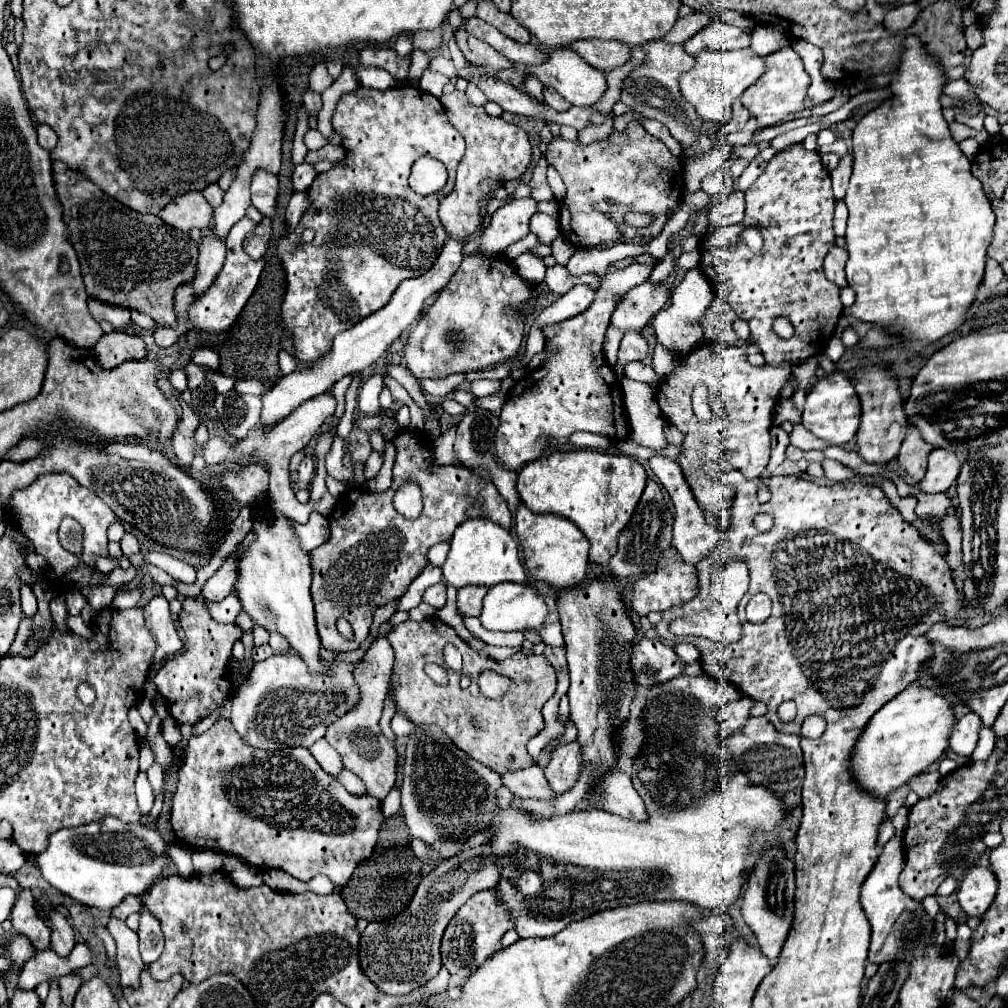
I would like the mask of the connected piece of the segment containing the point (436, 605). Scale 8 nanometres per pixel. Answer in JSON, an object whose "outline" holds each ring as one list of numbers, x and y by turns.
{"outline":[[437,583,433,587,429,587,425,593,423,593,423,603,429,603,433,609,441,609,445,605,445,585,443,583]]}

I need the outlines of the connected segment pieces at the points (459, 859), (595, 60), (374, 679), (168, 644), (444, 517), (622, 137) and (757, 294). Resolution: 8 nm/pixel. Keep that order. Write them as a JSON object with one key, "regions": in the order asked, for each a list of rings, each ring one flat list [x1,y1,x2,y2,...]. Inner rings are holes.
{"regions":[[[485,845,441,861,423,877,421,887,405,911,387,921,371,921,361,933,359,961,363,973,387,995,405,995,425,985,441,969,439,945,445,927,473,893,495,887,499,881,497,873],[441,893,445,893,447,899,441,899]],[[583,39,573,41,569,45,581,59,585,59,591,67,601,71,611,71,619,65,623,65,631,53,629,45,621,41,601,41,601,39]],[[387,639,373,641,371,647,365,651,363,659,357,661,355,669,353,669,353,677,355,677,355,683,359,685,361,701,357,703,357,707,353,711,347,711,341,719,333,721,325,733,327,743,339,751,343,765,349,771,353,771,365,783,367,793,377,799,383,799,389,793,389,789,395,785,397,753,395,753,393,745,383,737,383,733,377,725,381,711,383,711,383,701,387,697,391,667,393,667,393,649,391,649,389,641]],[[155,595,143,607,143,615,145,615,145,625,157,643,153,663,159,663,165,657,175,655,177,651,183,649,183,641,177,635,171,611,169,611,169,603,163,595]],[[405,429,397,435,397,439,393,439,393,445,397,451,393,465,393,485,383,493,353,487,343,497,339,497,329,517,333,527,329,539,309,553,313,571,311,595,315,603,317,629,323,647,329,651,359,649,359,645,369,635,375,609,405,595,411,581,429,565,427,551,433,545,451,539,455,527,467,517,489,515,501,527,511,527,511,513,497,487,465,467,437,465,431,455,431,441,427,437],[409,477,421,477,423,513,419,519,401,517,391,503,397,487],[337,617,345,617,353,625,353,641,345,641,337,633]],[[639,121,627,123,627,133,611,131,609,137,583,145,577,139,567,141,563,137,553,137,545,153,547,163,551,163,561,175,567,195,561,201,559,223,563,235,575,247,597,247,601,243,619,243,633,239,655,239,663,225,679,211,683,197,683,167,681,159,675,157,663,141,649,135],[645,159,661,161,663,173,653,183,641,183,635,177,635,169],[629,211,653,213,655,221,649,227,635,229,629,227,623,217]],[[793,143,767,161,765,171,745,191,745,203,745,221,741,225,723,227,713,235,701,237,699,269,705,275,715,273,717,295,729,301,737,317,749,323,751,339,767,363,803,363,823,353,843,311,839,287,825,279,823,273,823,259,835,245,835,199,829,173,823,169,817,151,807,151,803,143],[745,225,761,229,765,243,759,253,731,253,731,243,737,243,739,229],[777,315,785,315,795,327,795,335,787,341,779,339,771,329]]]}

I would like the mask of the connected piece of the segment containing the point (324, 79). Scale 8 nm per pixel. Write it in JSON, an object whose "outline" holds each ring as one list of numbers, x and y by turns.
{"outline":[[317,63,317,65,313,67,313,71,311,71,311,77,309,77,309,89,311,89,313,93,323,93,331,83,333,83,333,79,331,79,331,75,327,73,325,63]]}

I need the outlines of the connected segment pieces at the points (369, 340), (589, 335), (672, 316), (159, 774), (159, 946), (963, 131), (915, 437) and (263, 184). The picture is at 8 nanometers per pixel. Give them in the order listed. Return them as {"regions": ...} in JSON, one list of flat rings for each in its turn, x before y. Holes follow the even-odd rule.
{"regions":[[[447,237,437,261,433,263,433,267,425,275,413,277,413,279,405,279,397,287,397,291,391,295,391,299,389,299,389,303,385,307,381,307,373,315,365,317,363,321,359,321,351,329,339,333,335,337,335,341,333,341,331,353,325,355,321,361,313,363,311,367,305,367,301,371,293,371,291,375,281,377,279,383,263,395,263,413,261,413,261,421,259,423,261,425,277,423,279,419,287,417,295,407,299,407,303,401,313,399,313,397,317,397,321,393,327,393,333,387,333,383,337,383,341,377,345,377,349,373,355,373,355,371,361,371,361,369,367,369,369,365,373,365,389,349,389,345,405,329,409,329,417,321,421,309,425,307,425,301,431,295,437,295,449,283,449,279,459,269,461,261,463,261,463,241,459,241,455,237]],[[631,263,623,269,609,265,605,275,599,277,597,297,593,305,557,325,543,327,547,345,557,351,541,369,519,379,509,391,509,399,501,411,501,425,495,435,495,451,499,461,507,469,519,469,529,461,541,457,549,445,565,445,569,437,577,431,589,431,605,435,613,441,625,441,629,437,629,423,625,413,615,415,615,409,623,407,623,393,617,377,607,381,601,373,605,361,603,343,605,331,609,327,609,317,615,309,615,297,623,297,635,285,647,281,651,273,649,265],[615,389,615,391,613,391]],[[699,269,687,271,683,281,671,293,671,305,661,309,652,320,657,342,661,343,670,353,675,353,675,355,685,355,691,349,699,347,703,343,701,319,703,319,703,315,709,309,713,299,715,299,713,289,709,285,709,281,701,275,701,271]],[[151,765,147,769,147,775,149,775,149,783,153,787,153,795,157,797,163,789,163,769,161,769,161,765]],[[143,906,140,911,140,926,138,931,141,957,149,965,163,951,163,933,159,921]],[[953,121,949,127,951,127,951,135,953,135,955,141,963,141,963,139,967,139,967,137,979,137,979,133,977,133,975,129,971,129,971,127,963,125,963,123]],[[913,429,905,437,905,441,901,445,901,451,899,451,897,459,895,459,897,461,897,469,907,473,907,475,911,475,915,481,923,479,923,475,927,471,927,455,929,455,931,449,933,447,929,443,925,443,921,439,921,435]],[[257,169,251,177,251,201,253,205,267,217,275,213,275,199,279,193,277,175,267,173,265,169]]]}

